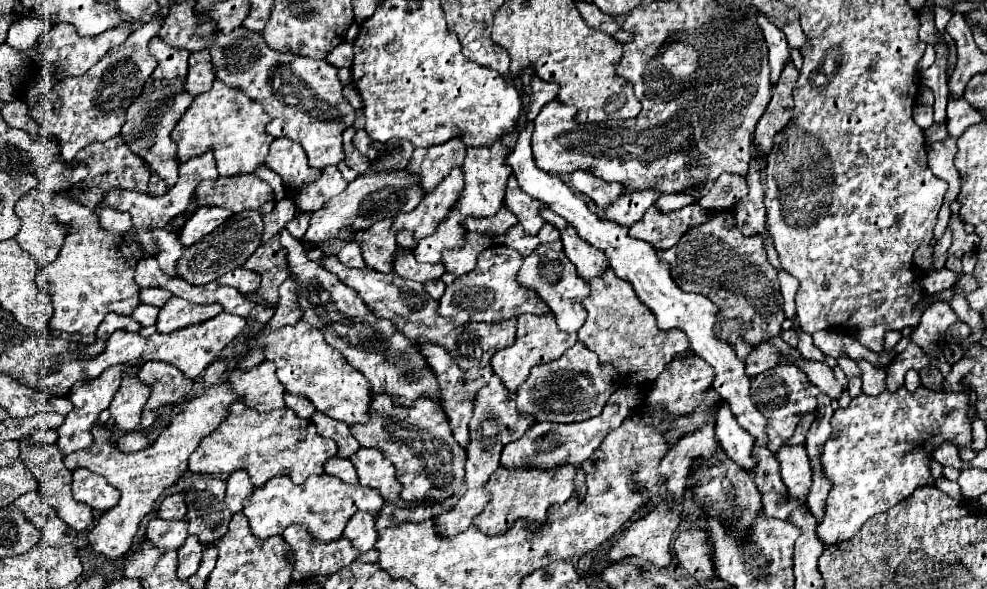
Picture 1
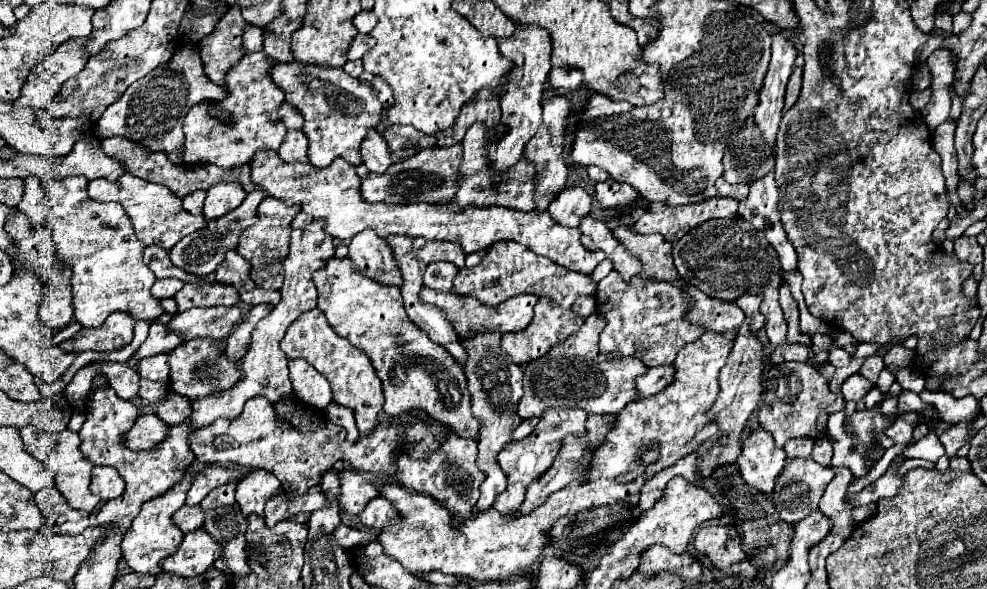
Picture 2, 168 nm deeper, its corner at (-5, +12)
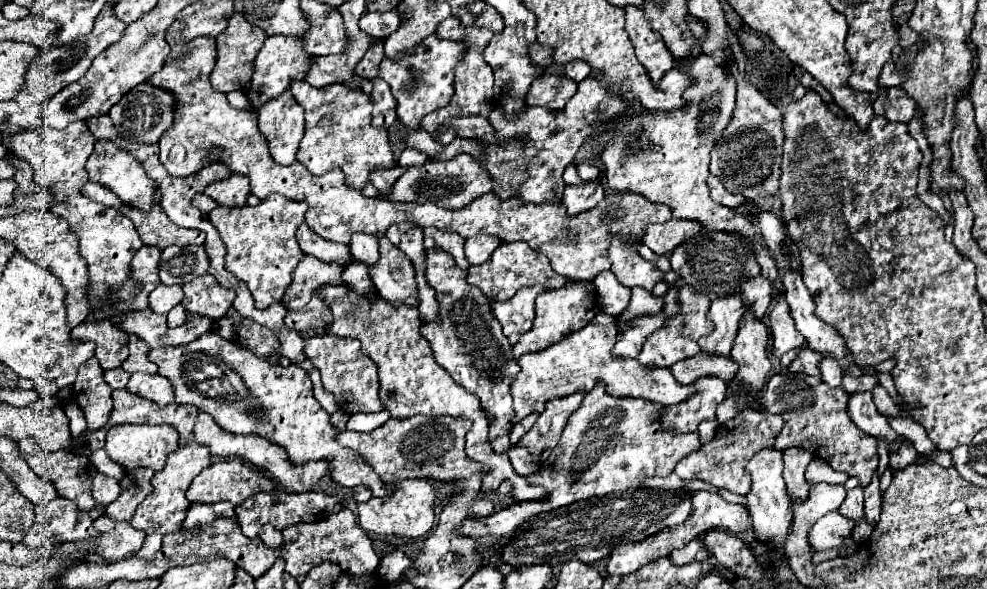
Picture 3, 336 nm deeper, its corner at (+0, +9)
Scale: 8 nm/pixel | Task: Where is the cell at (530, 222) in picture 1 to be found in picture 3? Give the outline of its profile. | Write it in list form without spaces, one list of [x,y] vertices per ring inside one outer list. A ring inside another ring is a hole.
[[[544,73],[544,77],[538,77],[538,81],[534,81],[534,85],[530,87],[526,103],[530,107],[539,106],[558,111],[564,109],[570,97],[576,93],[576,87],[578,85],[568,77]]]

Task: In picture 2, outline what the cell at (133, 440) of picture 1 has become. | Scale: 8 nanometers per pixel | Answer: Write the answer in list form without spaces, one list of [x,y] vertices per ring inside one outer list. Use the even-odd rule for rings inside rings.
[[[141,414],[127,436],[123,436],[123,440],[129,450],[151,450],[153,446],[163,442],[163,438],[167,438],[167,430],[169,426],[159,416]]]

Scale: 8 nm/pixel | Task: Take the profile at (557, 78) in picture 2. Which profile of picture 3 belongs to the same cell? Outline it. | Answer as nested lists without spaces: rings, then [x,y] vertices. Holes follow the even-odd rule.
[[[572,61],[570,65],[564,67],[564,75],[576,83],[580,83],[582,79],[586,79],[590,75],[590,67],[584,61]]]

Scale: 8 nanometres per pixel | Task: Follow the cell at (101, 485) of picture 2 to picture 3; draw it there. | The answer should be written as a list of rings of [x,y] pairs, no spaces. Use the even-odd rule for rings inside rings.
[[[96,473],[94,483],[92,483],[92,495],[100,505],[108,505],[120,495],[120,485],[114,477],[106,477],[102,473]]]

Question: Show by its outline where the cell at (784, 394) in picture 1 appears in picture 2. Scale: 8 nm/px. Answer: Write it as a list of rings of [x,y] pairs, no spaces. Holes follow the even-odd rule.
[[[783,362],[771,366],[769,372],[765,372],[763,388],[765,392],[759,406],[759,422],[773,434],[777,446],[783,446],[791,438],[817,438],[821,432],[817,426],[819,416],[831,416],[833,412],[845,409],[843,394],[833,394],[819,370],[807,362]]]

